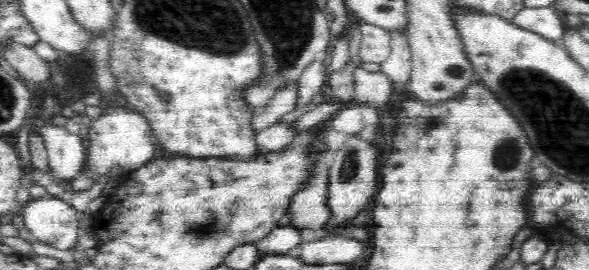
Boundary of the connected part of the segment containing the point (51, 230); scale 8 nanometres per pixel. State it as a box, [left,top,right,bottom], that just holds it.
[20,195,83,250]

